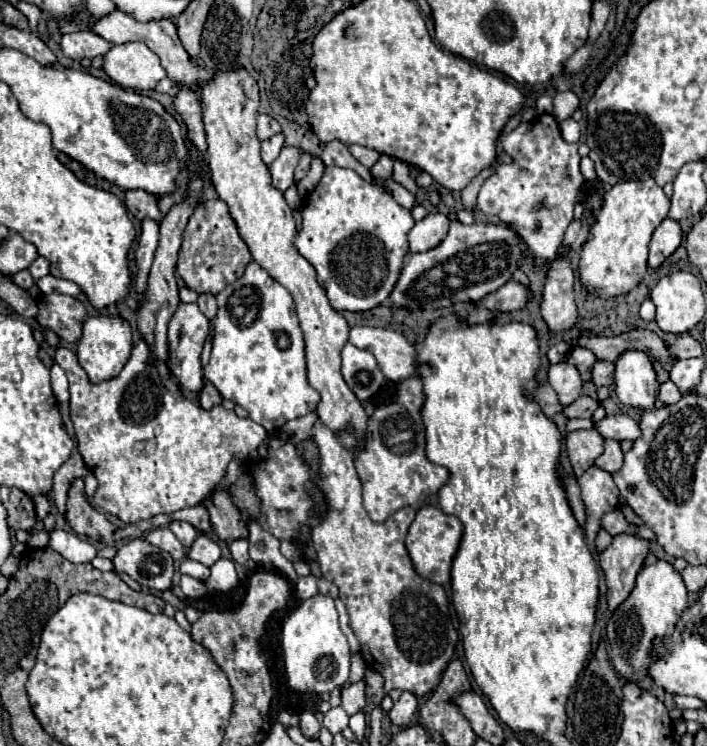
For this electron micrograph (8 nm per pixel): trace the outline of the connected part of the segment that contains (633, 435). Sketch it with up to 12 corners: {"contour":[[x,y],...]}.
{"contour":[[607,415],[595,423],[603,439],[639,437],[637,421]]}

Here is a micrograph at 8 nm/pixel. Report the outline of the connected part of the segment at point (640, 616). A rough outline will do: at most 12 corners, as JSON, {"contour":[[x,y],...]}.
{"contour":[[643,567],[607,623],[617,675],[647,675],[651,641],[687,607],[681,573]]}

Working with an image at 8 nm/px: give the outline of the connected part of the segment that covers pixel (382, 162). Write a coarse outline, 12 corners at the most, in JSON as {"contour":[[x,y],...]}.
{"contour":[[383,155],[371,169],[373,177],[391,177],[393,157]]}

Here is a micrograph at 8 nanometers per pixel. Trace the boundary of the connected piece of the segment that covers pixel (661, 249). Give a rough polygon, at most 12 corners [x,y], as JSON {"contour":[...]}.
{"contour":[[667,217],[653,233],[649,245],[649,267],[677,251],[683,231]]}

